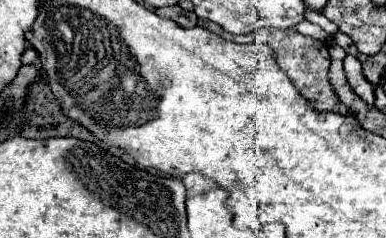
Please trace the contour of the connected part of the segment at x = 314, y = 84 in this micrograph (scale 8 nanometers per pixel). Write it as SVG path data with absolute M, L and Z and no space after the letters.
M263 28L255 34L241 34L241 36L233 36L233 34L225 32L223 38L231 40L231 42L243 42L243 44L245 42L255 42L255 40L261 40L261 42L269 44L277 54L277 62L287 72L287 76L293 80L293 84L297 88L301 88L305 98L313 100L315 110L333 110L335 104L339 102L339 98L337 98L337 94L335 94L335 90L329 82L329 52L327 52L327 46L321 44L319 40L299 34L299 32L295 32L295 28L287 28L287 30Z

